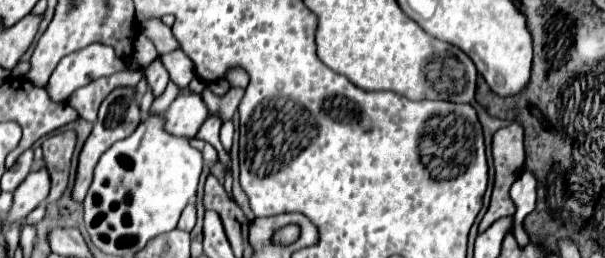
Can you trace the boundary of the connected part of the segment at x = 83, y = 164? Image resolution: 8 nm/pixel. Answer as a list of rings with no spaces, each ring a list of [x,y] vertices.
[[[118,86],[114,92],[110,92],[106,96],[106,100],[102,102],[100,106],[100,112],[98,112],[98,120],[94,122],[94,130],[92,134],[88,136],[82,152],[80,152],[80,160],[78,160],[78,176],[76,176],[76,184],[74,184],[74,190],[72,190],[72,196],[74,200],[84,200],[88,188],[90,188],[90,182],[92,182],[92,176],[94,176],[94,168],[100,160],[100,156],[118,140],[130,136],[136,126],[140,124],[140,106],[136,102],[138,94],[136,94],[136,88],[134,86]]]

